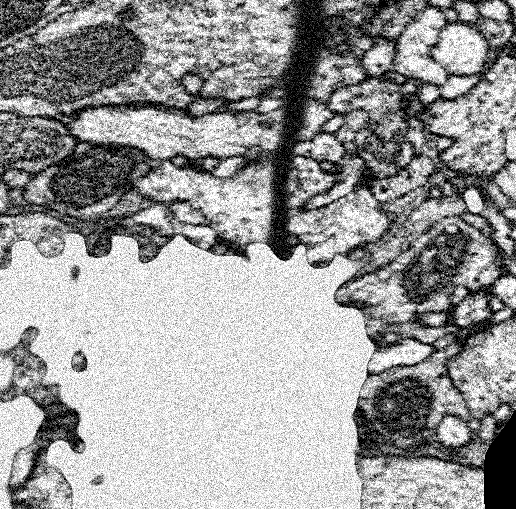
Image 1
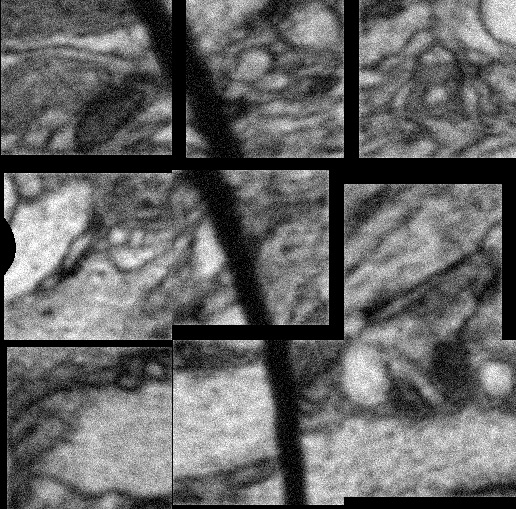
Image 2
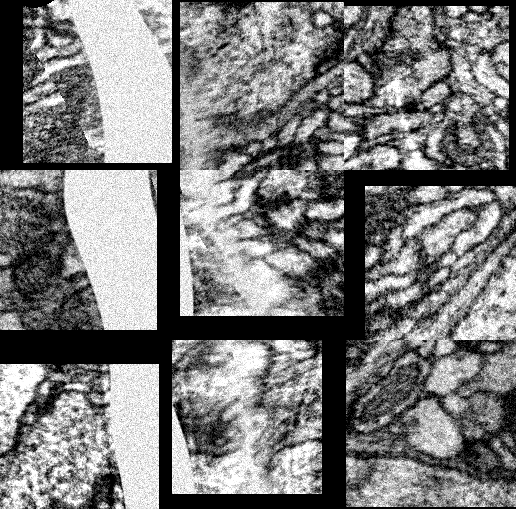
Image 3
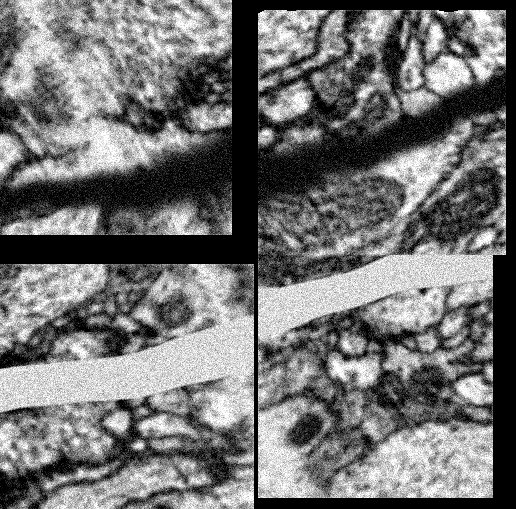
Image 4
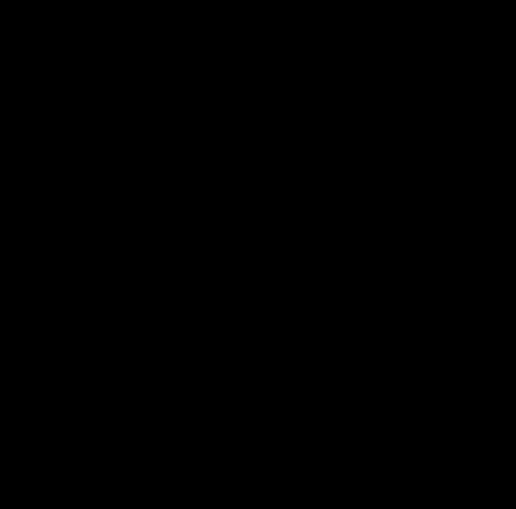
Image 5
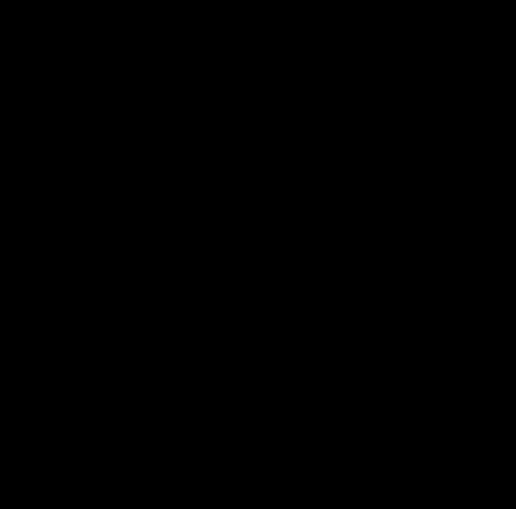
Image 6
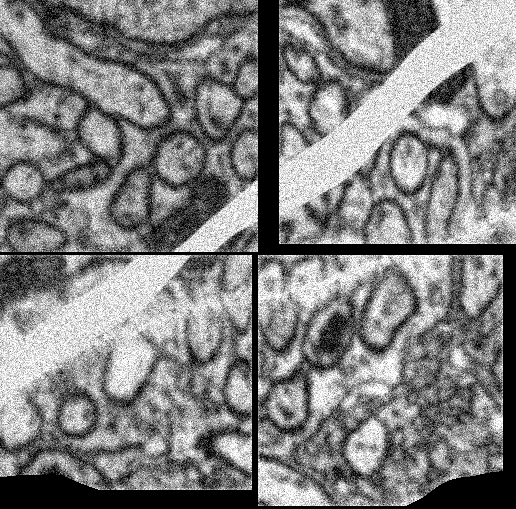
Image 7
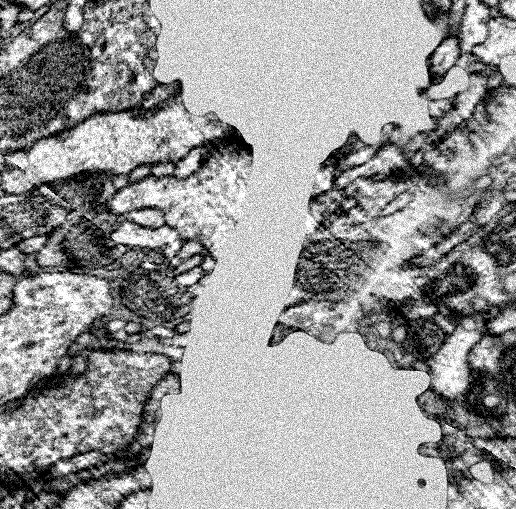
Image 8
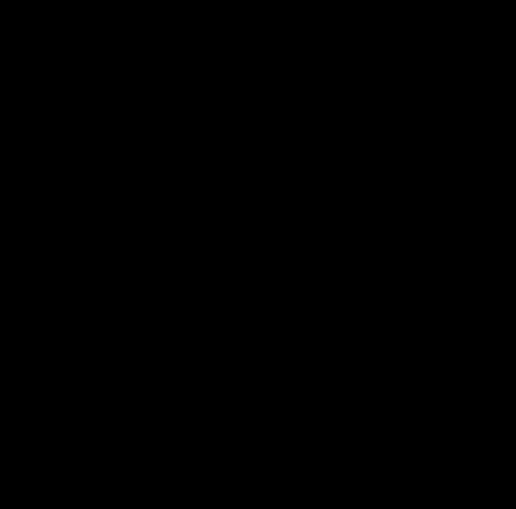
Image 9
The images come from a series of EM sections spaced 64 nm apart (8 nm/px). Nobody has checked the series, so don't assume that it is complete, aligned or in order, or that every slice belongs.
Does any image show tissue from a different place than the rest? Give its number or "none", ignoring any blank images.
7

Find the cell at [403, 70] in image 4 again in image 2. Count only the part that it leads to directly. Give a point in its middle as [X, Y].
[420, 44]

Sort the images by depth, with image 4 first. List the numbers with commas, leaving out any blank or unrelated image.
4, 8, 1, 2, 3

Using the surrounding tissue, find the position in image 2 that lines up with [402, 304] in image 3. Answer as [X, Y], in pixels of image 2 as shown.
[257, 232]

